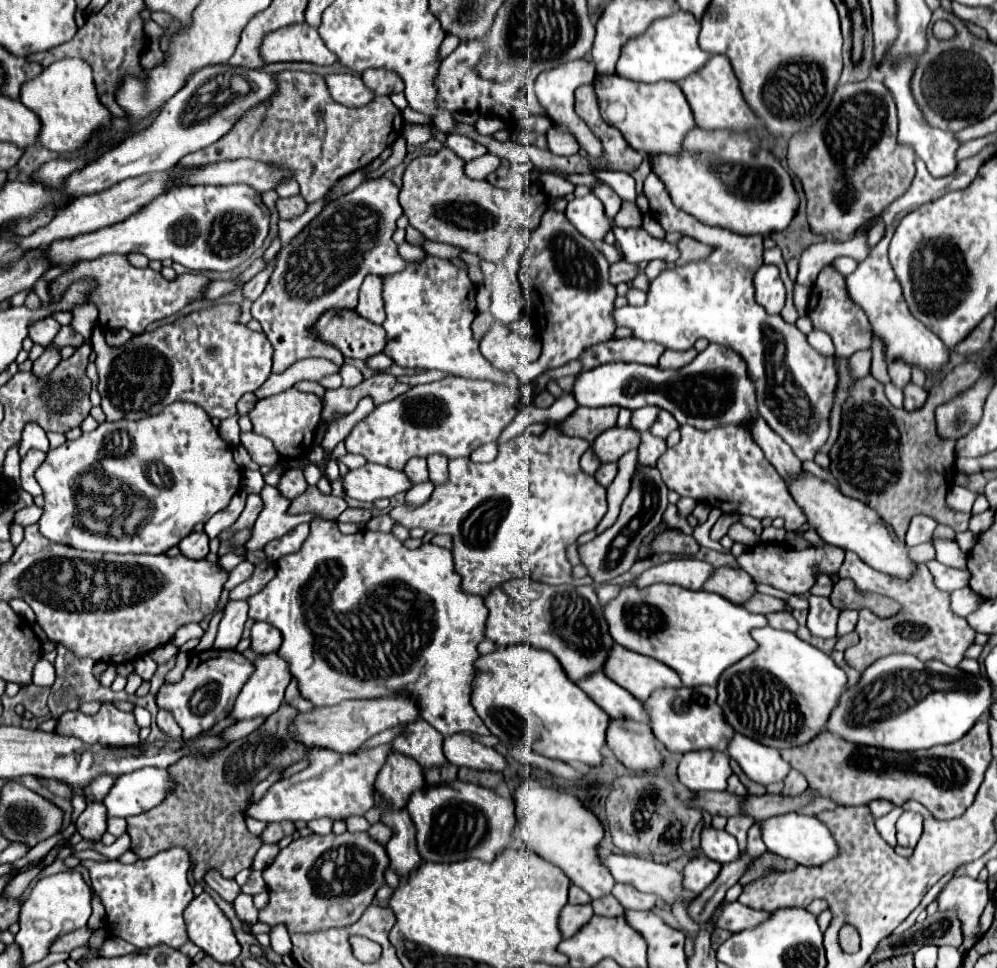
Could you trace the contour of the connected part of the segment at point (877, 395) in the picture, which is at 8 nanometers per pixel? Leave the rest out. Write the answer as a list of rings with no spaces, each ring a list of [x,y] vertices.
[[[975,360],[957,364],[941,384],[929,390],[927,404],[915,412],[895,408],[887,400],[883,386],[873,376],[865,376],[855,384],[849,400],[843,404],[843,426],[829,454],[829,470],[839,490],[873,508],[901,542],[905,542],[909,520],[917,514],[927,514],[939,524],[951,526],[955,532],[965,532],[969,526],[971,514],[953,514],[945,506],[945,494],[955,478],[955,442],[937,436],[935,408],[971,388],[979,376],[981,372]]]

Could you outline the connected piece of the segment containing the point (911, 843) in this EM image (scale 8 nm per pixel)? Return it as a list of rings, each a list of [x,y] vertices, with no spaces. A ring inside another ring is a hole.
[[[903,812],[897,820],[897,844],[905,848],[915,848],[921,836],[923,818],[915,812]]]

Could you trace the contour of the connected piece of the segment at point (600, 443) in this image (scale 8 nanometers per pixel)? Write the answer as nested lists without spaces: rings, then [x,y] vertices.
[[[615,426],[615,428],[605,430],[597,438],[593,442],[593,448],[595,448],[595,454],[601,458],[601,462],[617,462],[625,452],[639,448],[639,440],[641,438],[635,428]]]

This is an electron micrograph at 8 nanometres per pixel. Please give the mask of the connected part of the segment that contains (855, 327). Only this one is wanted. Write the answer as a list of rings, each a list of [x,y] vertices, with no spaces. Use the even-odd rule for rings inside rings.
[[[825,266],[815,282],[815,290],[817,290],[817,296],[811,296],[807,314],[813,320],[815,330],[823,330],[833,338],[835,354],[839,358],[849,358],[857,350],[871,348],[871,338],[873,338],[871,324],[865,316],[865,312],[847,296],[845,276],[841,276],[833,266]]]

